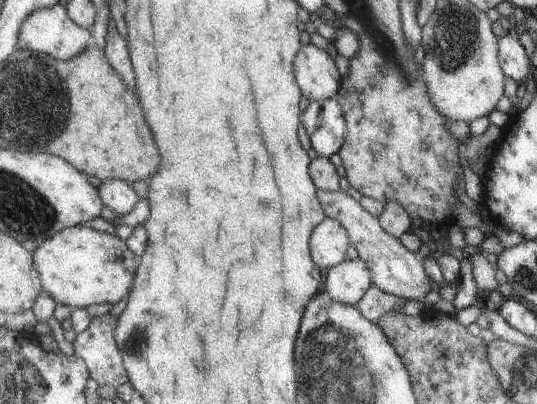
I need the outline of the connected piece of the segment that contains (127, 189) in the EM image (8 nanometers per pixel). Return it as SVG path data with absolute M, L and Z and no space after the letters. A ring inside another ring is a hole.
M110 179L110 181L102 183L98 189L104 204L120 216L132 211L140 199L138 193L134 191L134 187L120 179Z

